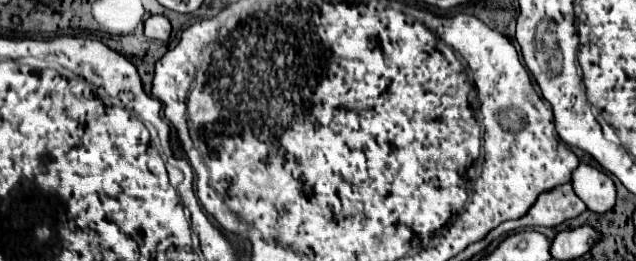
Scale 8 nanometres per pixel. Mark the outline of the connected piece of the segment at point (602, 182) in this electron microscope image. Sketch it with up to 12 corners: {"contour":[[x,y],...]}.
{"contour":[[587,163],[573,171],[575,193],[587,209],[605,213],[617,201],[607,173]]}

